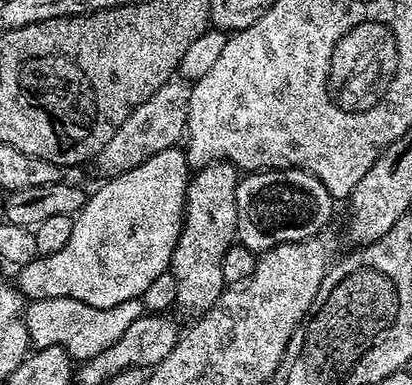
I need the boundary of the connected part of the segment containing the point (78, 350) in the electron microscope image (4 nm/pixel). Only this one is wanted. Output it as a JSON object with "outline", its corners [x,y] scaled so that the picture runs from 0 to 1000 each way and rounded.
{"outline":[[[97,777],[73,782],[61,795],[58,821],[73,891],[83,906],[104,906],[143,896],[170,914],[182,940],[211,938],[223,922],[252,912],[252,901],[272,901],[330,829],[347,821],[350,795],[337,777],[311,777],[282,797],[223,797],[214,787],[194,787],[184,777]]]}

